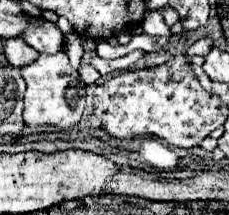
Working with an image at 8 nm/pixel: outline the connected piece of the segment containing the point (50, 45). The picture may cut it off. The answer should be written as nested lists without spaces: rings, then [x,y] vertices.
[[[31,16],[31,20],[35,20],[35,24],[31,24],[31,28],[27,28],[27,32],[23,32],[21,38],[37,52],[45,54],[59,52],[63,48],[63,32],[45,18]]]

